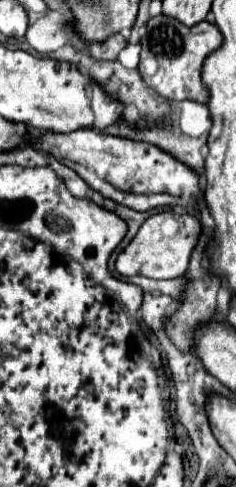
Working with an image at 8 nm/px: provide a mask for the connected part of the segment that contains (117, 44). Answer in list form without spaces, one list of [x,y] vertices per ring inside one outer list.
[[[111,36],[109,40],[105,40],[103,44],[89,44],[87,50],[93,58],[97,60],[117,60],[119,52],[127,46],[127,40],[123,42],[123,36]]]

